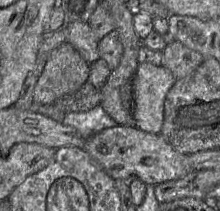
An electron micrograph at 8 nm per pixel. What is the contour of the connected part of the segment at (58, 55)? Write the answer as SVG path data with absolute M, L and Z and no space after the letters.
M69 43L55 48L49 55L35 85L35 105L50 105L77 92L88 80L90 64Z

